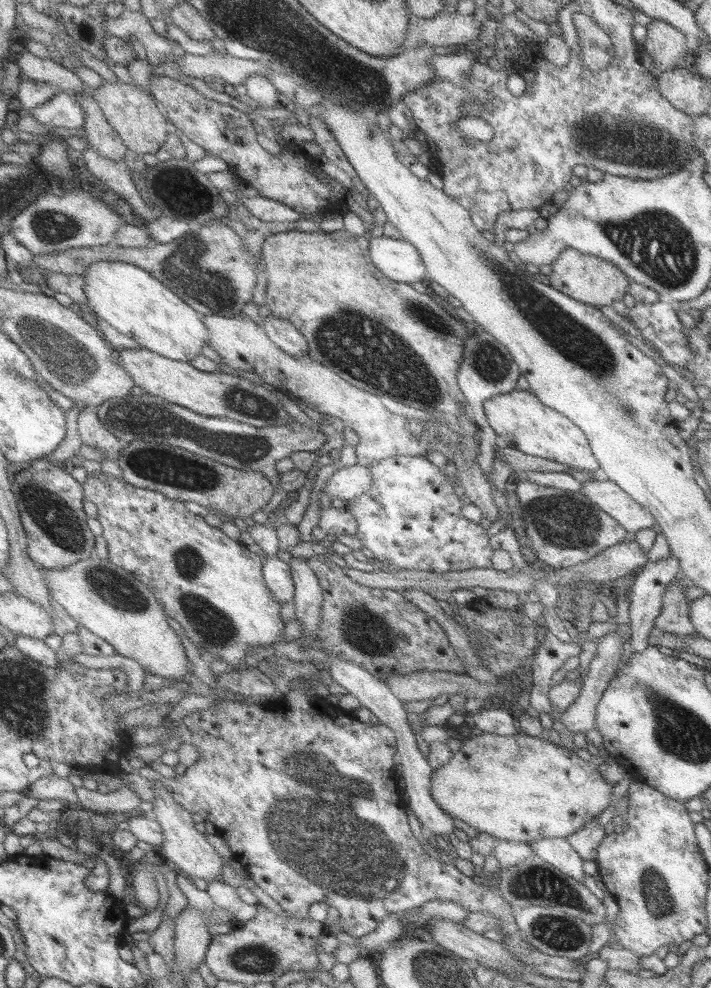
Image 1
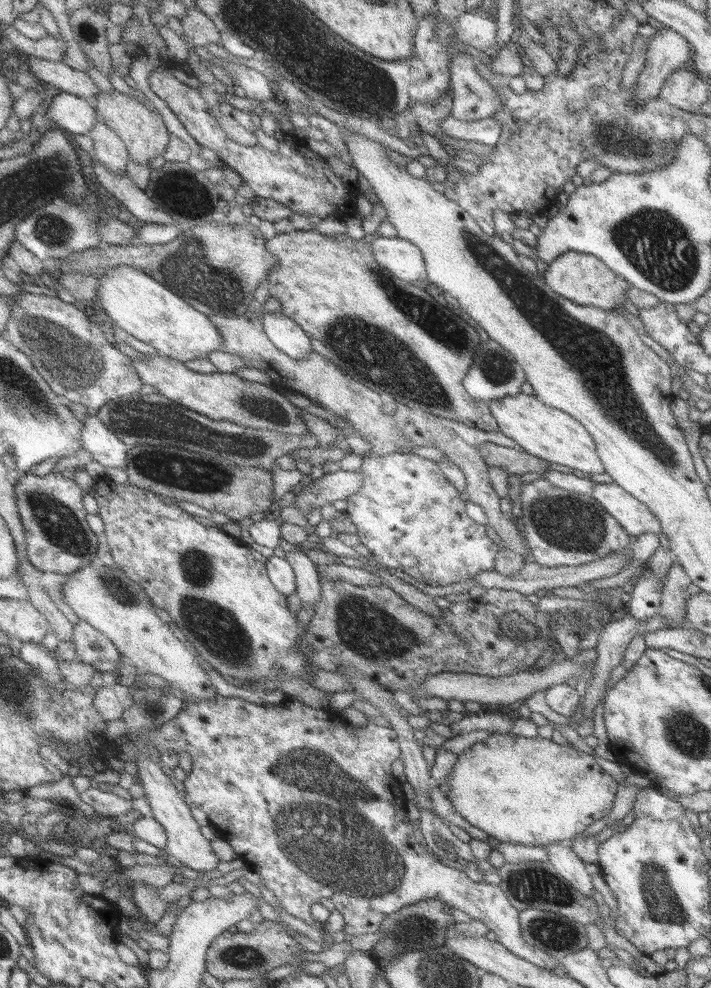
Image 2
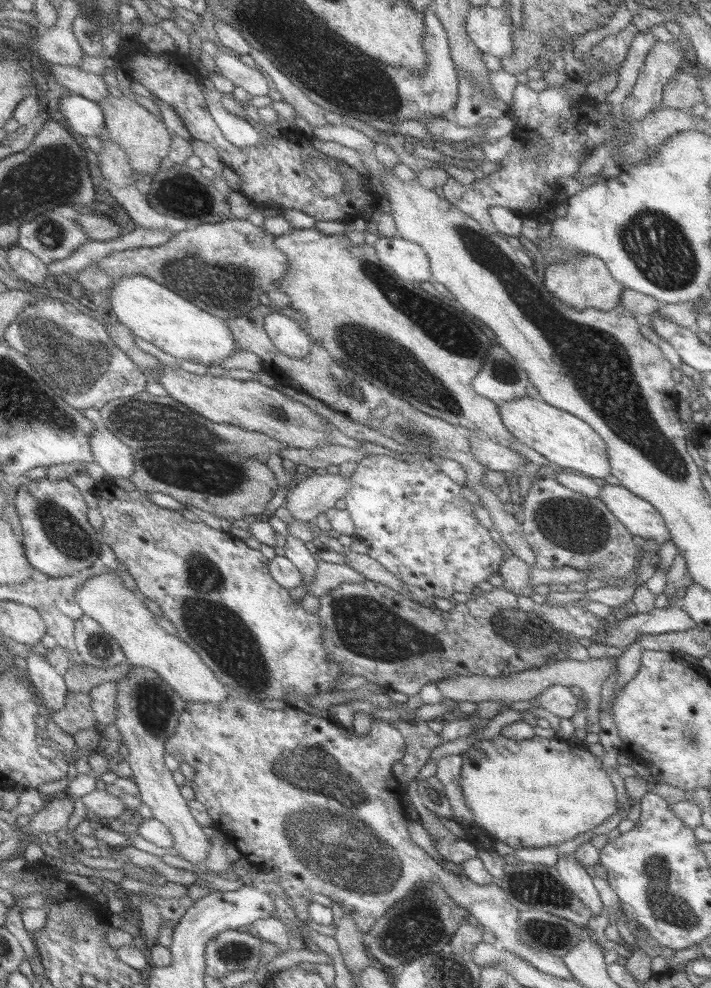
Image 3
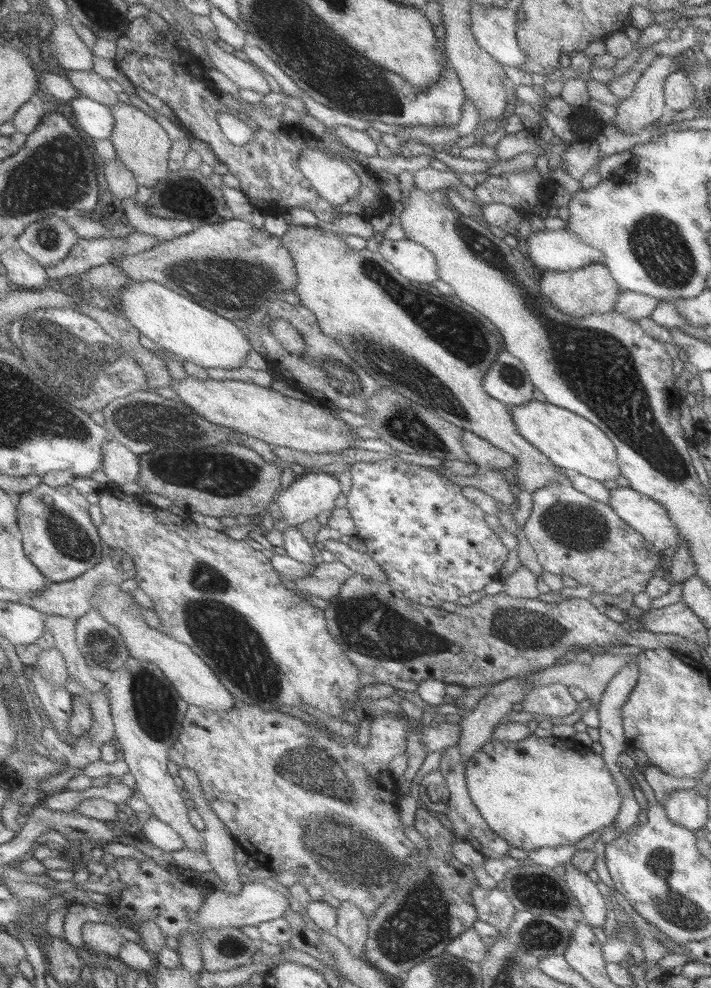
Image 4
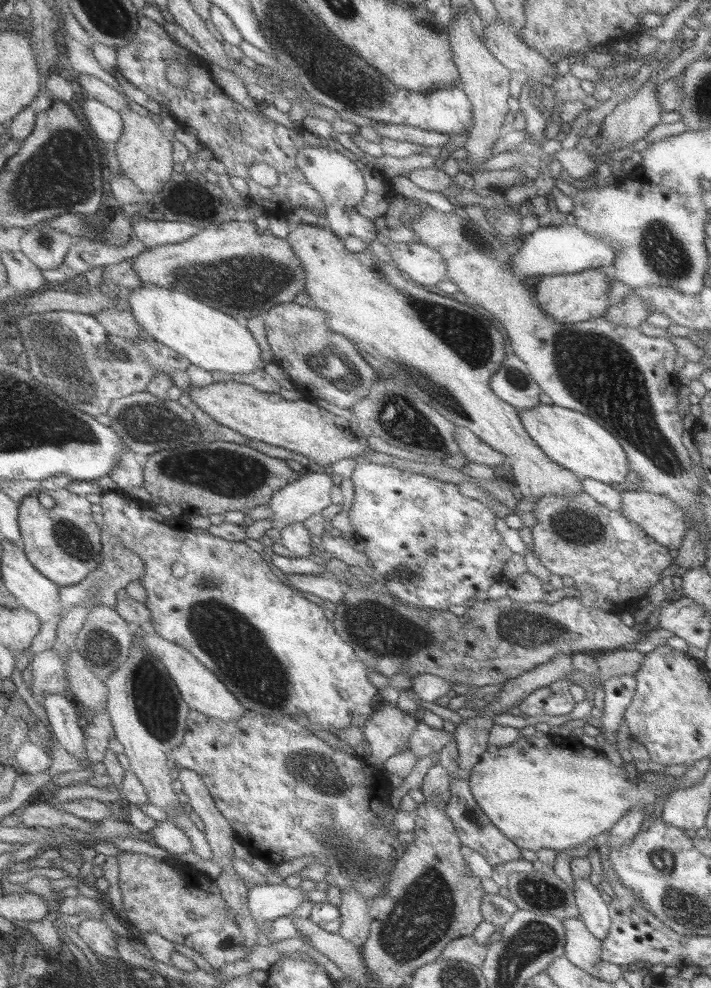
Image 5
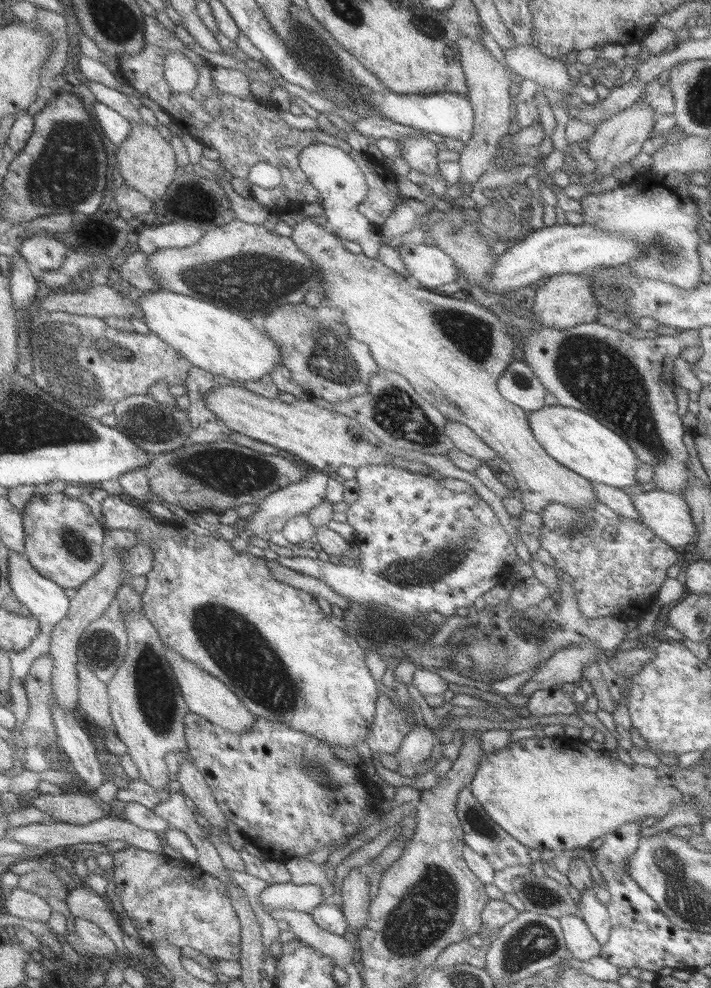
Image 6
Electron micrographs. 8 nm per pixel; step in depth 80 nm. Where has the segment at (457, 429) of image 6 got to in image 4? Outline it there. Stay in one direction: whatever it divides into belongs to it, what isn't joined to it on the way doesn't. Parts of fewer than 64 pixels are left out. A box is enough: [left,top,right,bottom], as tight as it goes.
[462,430,517,472]

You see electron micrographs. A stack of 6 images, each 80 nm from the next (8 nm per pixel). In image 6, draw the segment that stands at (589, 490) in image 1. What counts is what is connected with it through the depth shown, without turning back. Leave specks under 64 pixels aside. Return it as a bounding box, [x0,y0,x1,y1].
[629,490,695,549]

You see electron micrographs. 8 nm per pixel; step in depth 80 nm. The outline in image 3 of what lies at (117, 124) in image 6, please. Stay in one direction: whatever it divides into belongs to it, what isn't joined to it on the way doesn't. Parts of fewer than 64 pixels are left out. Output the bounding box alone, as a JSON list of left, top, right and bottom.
[54,95,107,136]

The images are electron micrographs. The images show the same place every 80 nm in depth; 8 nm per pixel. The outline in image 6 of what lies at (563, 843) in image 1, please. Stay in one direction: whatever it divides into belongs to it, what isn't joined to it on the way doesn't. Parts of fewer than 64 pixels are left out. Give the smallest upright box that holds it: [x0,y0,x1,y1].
[577,888,610,947]

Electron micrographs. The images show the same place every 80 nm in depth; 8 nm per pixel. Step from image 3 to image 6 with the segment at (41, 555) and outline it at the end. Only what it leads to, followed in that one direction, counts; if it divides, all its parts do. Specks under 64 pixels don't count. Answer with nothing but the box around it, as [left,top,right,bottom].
[22,493,105,590]

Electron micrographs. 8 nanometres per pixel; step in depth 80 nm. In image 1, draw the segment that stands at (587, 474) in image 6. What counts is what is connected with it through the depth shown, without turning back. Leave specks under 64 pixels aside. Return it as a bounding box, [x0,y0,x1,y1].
[484,390,598,473]

